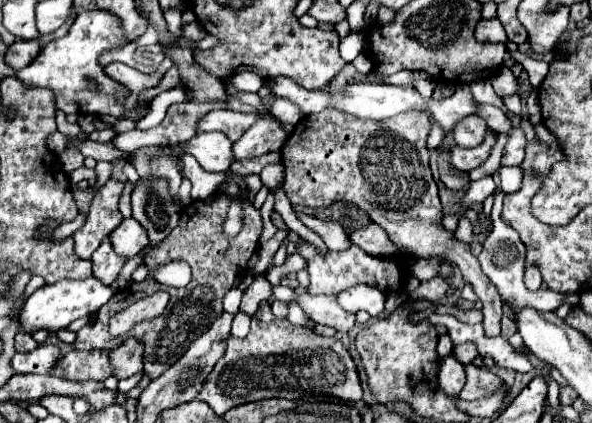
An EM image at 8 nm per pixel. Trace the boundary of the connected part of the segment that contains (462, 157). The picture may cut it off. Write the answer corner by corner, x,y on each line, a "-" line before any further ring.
487,129
483,143
479,143
477,147
471,149
463,149
463,147
451,147
449,149
449,159
451,159
451,167
457,171
471,171
479,165
483,165
487,161
487,157
491,155
491,149
497,141
497,135
493,129

